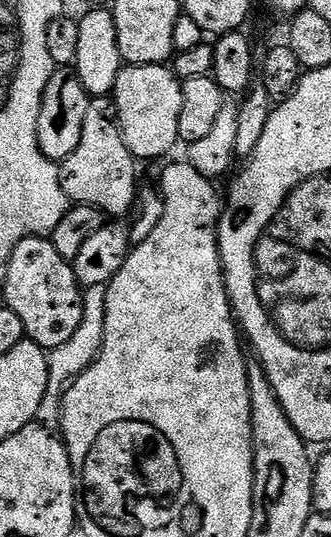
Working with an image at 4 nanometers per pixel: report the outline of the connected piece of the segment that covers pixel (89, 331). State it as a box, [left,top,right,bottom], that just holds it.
[37,285,107,430]

